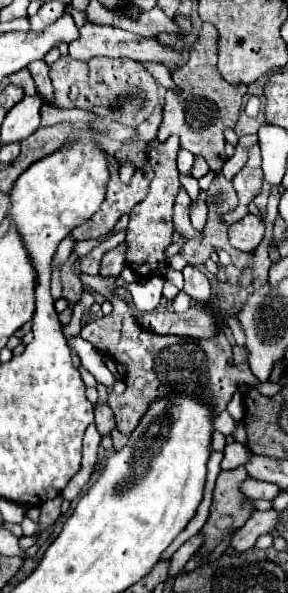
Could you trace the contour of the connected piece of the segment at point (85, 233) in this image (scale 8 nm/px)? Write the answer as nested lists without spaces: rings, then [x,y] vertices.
[[[108,156],[108,164],[110,164],[110,180],[108,180],[108,188],[106,188],[106,198],[104,198],[100,210],[92,216],[92,220],[88,220],[72,230],[70,236],[76,242],[108,236],[114,230],[120,216],[130,212],[134,208],[134,204],[144,200],[148,194],[150,182],[144,178],[140,168],[136,168],[130,182],[122,182],[118,178],[118,168],[120,168],[118,160],[114,156]]]

